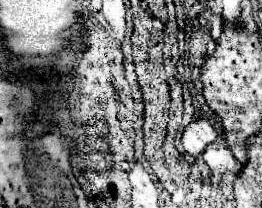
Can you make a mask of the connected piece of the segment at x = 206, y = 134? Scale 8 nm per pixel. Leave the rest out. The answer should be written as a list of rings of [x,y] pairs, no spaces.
[[[196,119],[190,125],[186,125],[180,141],[182,141],[182,147],[186,149],[186,153],[200,155],[212,141],[216,141],[216,137],[218,137],[218,133],[208,119]]]

